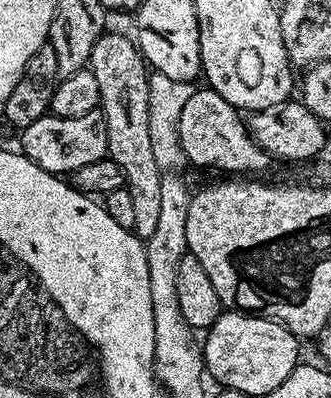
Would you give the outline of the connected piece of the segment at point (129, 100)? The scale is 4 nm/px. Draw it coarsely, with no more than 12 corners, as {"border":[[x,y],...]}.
{"border":[[130,35],[95,40],[107,156],[148,240],[163,201],[151,149],[150,67]]}

